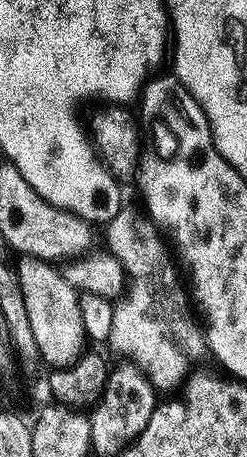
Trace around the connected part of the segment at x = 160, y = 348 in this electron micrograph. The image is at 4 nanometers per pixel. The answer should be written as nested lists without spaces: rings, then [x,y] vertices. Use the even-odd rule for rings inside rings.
[[[161,234],[158,235],[130,235],[126,241],[108,249],[109,254],[118,258],[128,283],[130,279],[130,288],[127,289],[126,296],[114,303],[112,333],[108,340],[108,347],[111,347],[116,354],[123,355],[123,360],[137,367],[150,380],[155,392],[162,393],[169,387],[181,388],[187,382],[191,374],[190,363],[196,362],[202,354],[207,354],[208,344],[199,320],[197,323],[190,316],[191,300],[188,298],[187,288],[186,291],[182,288],[182,283],[178,280],[178,271],[174,268],[169,253],[166,252],[167,240]]]

